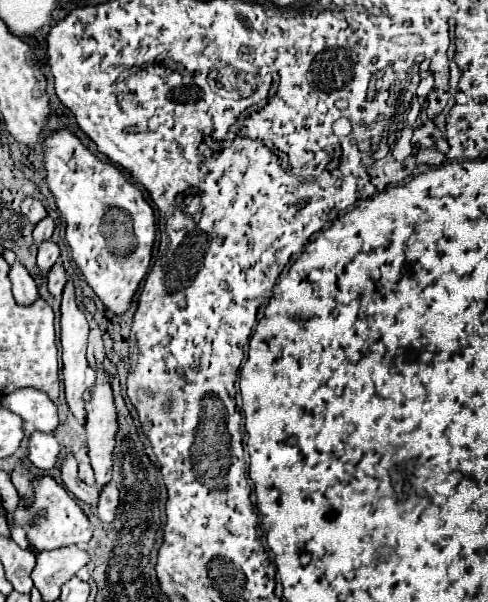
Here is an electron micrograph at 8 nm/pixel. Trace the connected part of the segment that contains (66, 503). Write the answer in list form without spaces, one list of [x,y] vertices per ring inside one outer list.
[[[42,476],[34,478],[34,490],[36,490],[36,502],[30,508],[24,508],[22,502],[18,504],[16,510],[16,522],[26,530],[28,542],[36,550],[54,550],[54,548],[64,548],[70,544],[86,544],[92,538],[92,526],[78,502],[60,486],[54,478]]]

